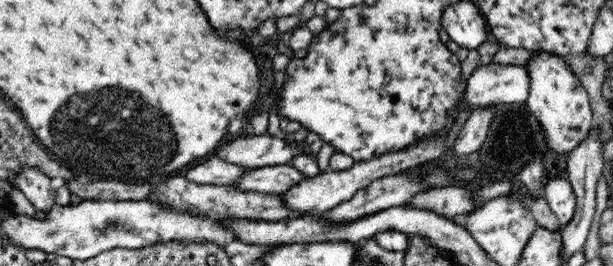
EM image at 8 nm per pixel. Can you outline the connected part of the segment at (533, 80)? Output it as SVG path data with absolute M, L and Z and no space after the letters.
M533 51L531 60L525 65L529 73L527 108L535 120L540 122L547 144L559 154L575 150L591 132L593 116L588 92L570 69L564 57L551 52Z

